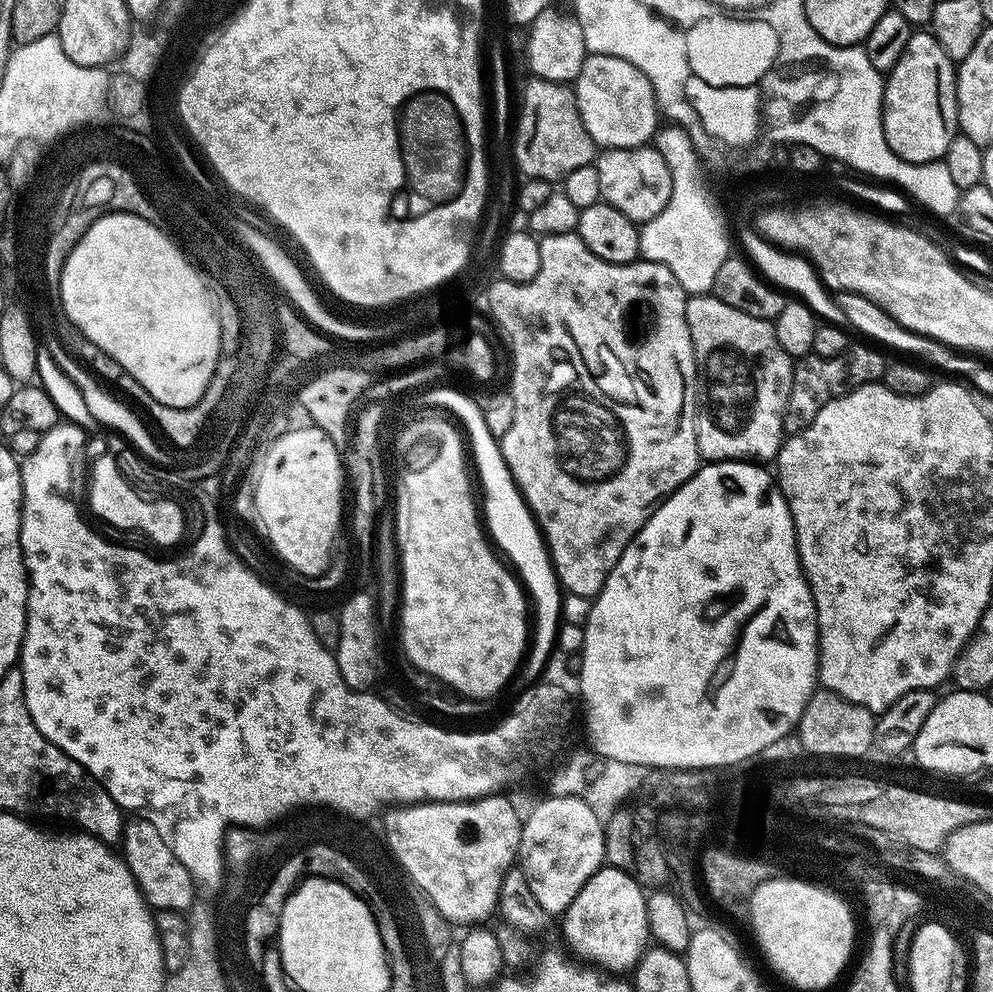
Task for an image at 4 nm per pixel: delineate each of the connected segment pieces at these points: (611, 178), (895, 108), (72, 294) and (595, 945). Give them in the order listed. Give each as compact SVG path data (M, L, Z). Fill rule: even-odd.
M655 146L605 148L594 163L598 170L601 201L614 206L614 210L622 210L622 214L626 214L626 218L630 218L637 226L642 226L666 210L666 202L670 202L672 179L662 154L658 154Z
M928 30L913 31L902 58L887 73L884 82L884 133L888 148L906 162L934 164L943 161L950 142L958 134L956 123L956 68L954 62L942 50L942 46Z
M109 211L89 226L69 254L61 270L61 306L77 333L110 354L152 398L165 406L190 407L206 392L220 358L219 318L209 289L199 275L197 265L164 228L130 213Z
M611 866L599 868L598 871L582 886L578 898L570 902L562 917L564 923L564 940L572 947L571 955L595 966L597 969L609 968L609 973L624 974L624 971L635 969L640 957L650 944L648 923L646 922L646 892L636 883L630 874Z

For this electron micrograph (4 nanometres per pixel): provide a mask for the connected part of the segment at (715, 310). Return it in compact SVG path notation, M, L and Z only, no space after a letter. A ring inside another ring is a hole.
M711 294L688 296L686 326L690 326L690 338L696 348L696 374L702 389L702 407L696 417L696 441L701 461L775 461L786 436L784 411L790 398L794 363L793 357L788 356L782 346L778 346L775 327L767 320L750 318L750 314L742 314L742 310L726 306L726 302Z

